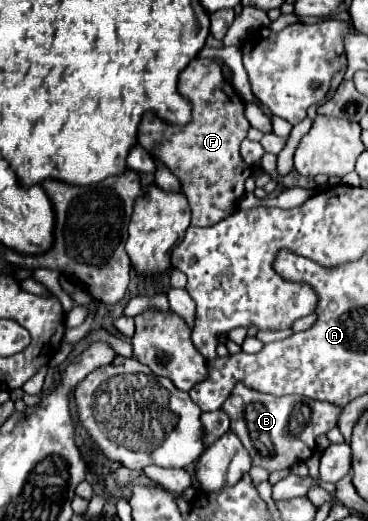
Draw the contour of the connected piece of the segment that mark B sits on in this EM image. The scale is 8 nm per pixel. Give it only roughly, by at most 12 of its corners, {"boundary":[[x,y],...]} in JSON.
{"boundary":[[245,383],[223,409],[269,471],[309,459],[341,407]]}

